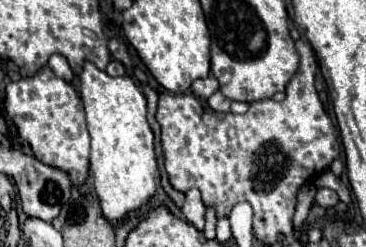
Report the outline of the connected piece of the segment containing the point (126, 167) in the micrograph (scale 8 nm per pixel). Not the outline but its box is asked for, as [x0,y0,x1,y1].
[79,62,157,228]

